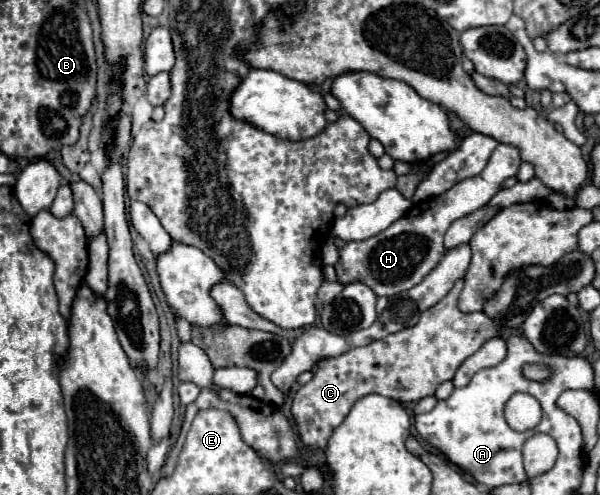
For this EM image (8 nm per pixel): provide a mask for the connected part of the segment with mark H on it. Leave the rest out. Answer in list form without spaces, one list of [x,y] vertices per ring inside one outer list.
[[[499,144],[479,176],[457,182],[451,190],[437,198],[413,204],[413,208],[403,218],[393,222],[387,230],[379,232],[377,236],[371,236],[361,242],[347,242],[339,250],[339,262],[335,264],[337,282],[341,282],[343,286],[351,282],[367,284],[377,296],[397,296],[399,292],[413,288],[443,258],[445,254],[443,236],[447,228],[455,220],[485,206],[489,198],[493,198],[493,194],[501,190],[501,184],[517,174],[519,164],[521,164],[519,150],[509,144]]]

